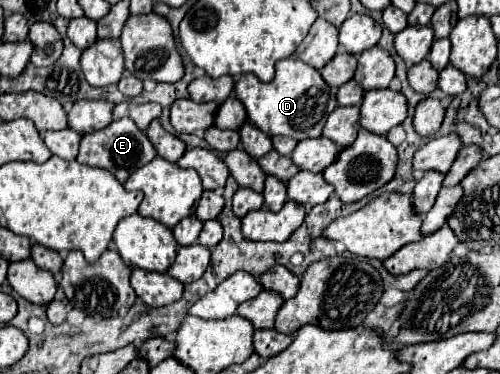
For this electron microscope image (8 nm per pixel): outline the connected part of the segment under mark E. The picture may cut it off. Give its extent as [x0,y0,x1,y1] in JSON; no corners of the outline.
[77,118,157,184]

